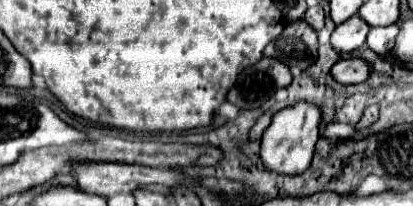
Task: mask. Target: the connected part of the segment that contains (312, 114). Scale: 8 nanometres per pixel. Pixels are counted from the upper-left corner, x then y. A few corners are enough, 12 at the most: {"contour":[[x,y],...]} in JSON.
{"contour":[[297,102],[263,132],[263,170],[303,174],[319,140],[321,112]]}

